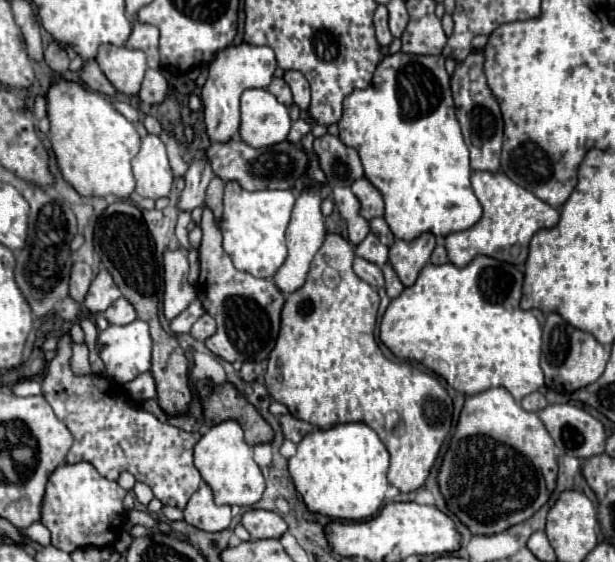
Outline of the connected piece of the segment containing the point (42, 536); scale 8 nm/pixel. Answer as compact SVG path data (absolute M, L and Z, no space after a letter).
M33 523L31 527L25 529L25 535L35 541L35 543L41 543L41 545L49 545L51 543L51 533L47 531L47 527L43 523Z

